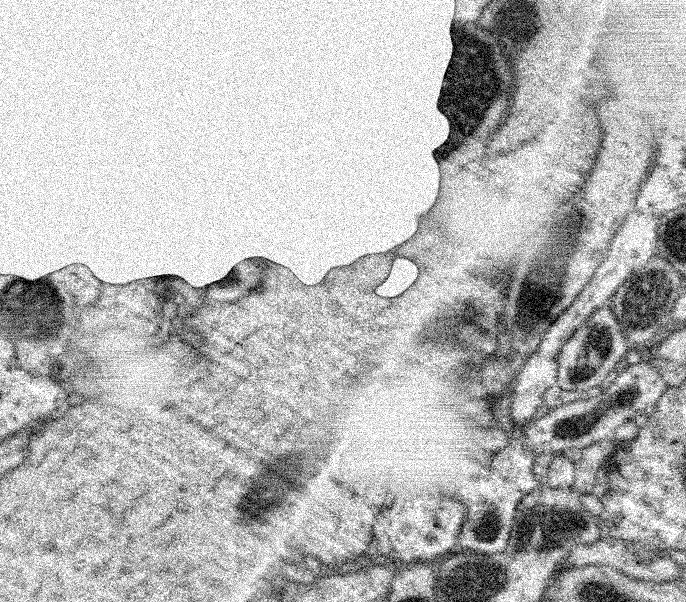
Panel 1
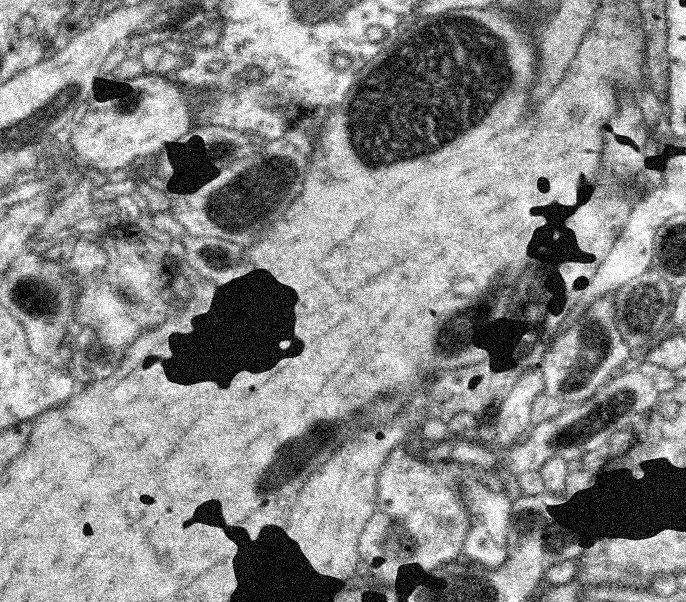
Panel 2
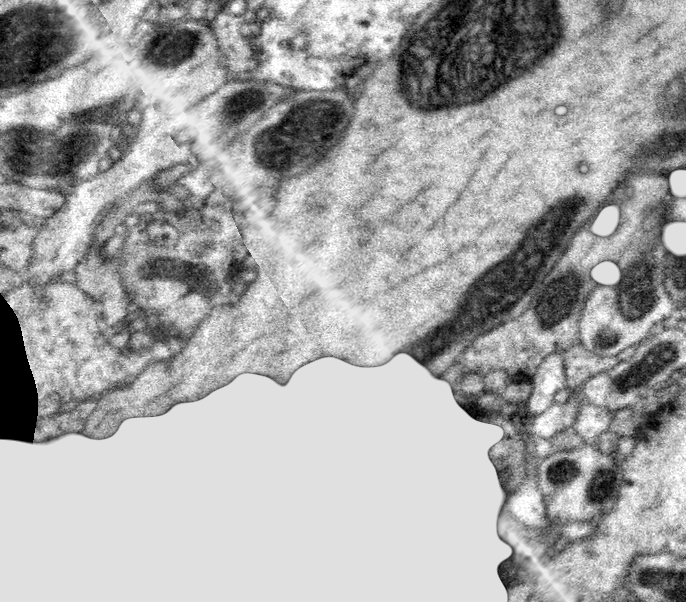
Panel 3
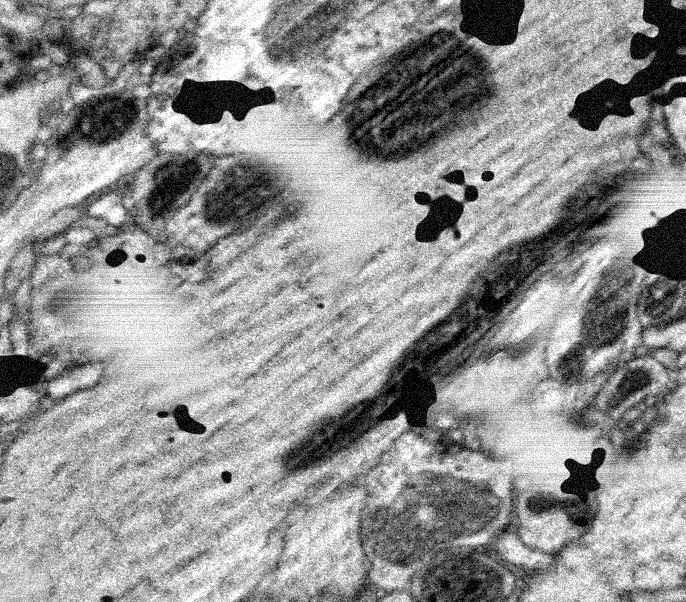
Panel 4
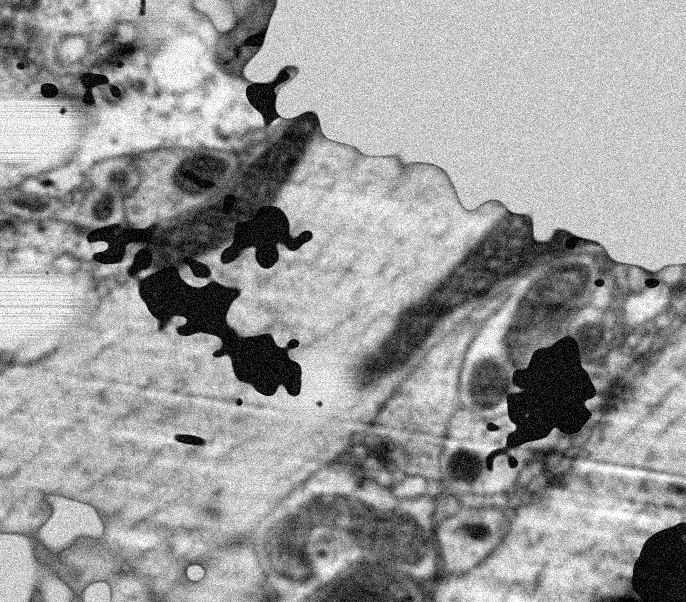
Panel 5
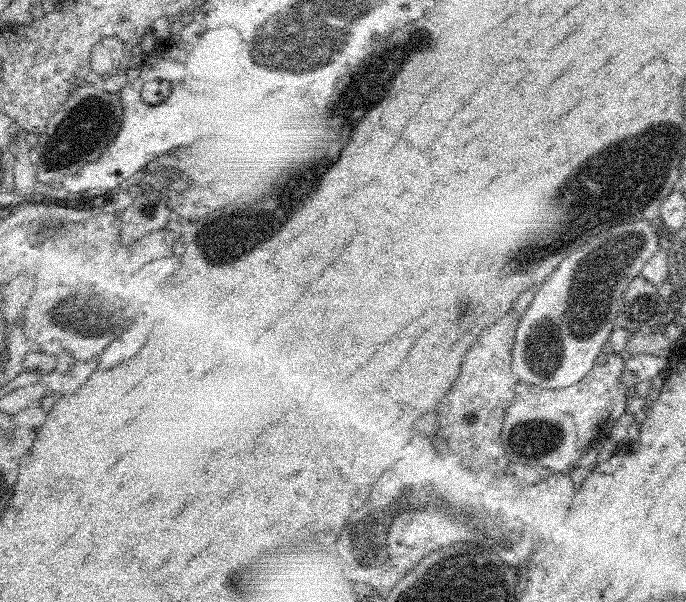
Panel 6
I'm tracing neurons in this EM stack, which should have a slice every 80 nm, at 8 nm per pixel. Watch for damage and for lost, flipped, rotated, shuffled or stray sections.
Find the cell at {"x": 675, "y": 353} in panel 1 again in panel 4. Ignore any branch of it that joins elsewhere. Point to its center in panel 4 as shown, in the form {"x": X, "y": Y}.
{"x": 680, "y": 333}

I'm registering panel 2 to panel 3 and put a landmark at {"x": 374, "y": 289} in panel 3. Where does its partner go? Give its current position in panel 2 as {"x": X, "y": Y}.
{"x": 333, "y": 339}

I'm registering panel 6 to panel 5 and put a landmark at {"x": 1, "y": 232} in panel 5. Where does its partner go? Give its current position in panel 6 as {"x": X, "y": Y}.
{"x": 49, "y": 239}

